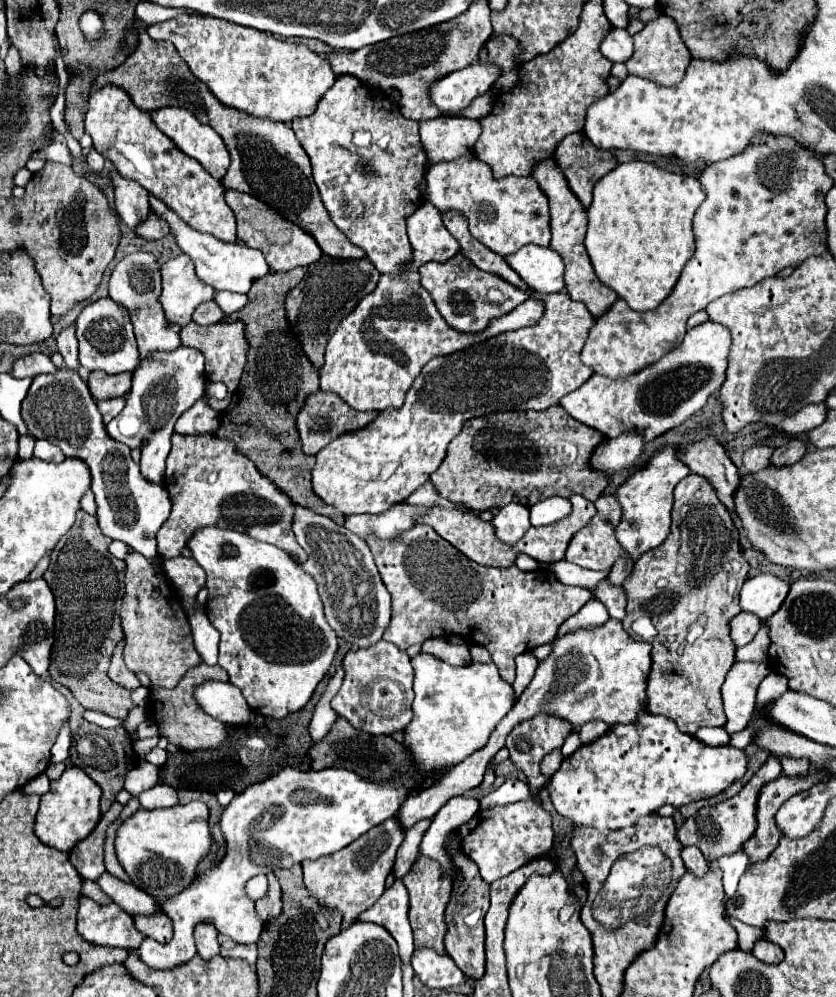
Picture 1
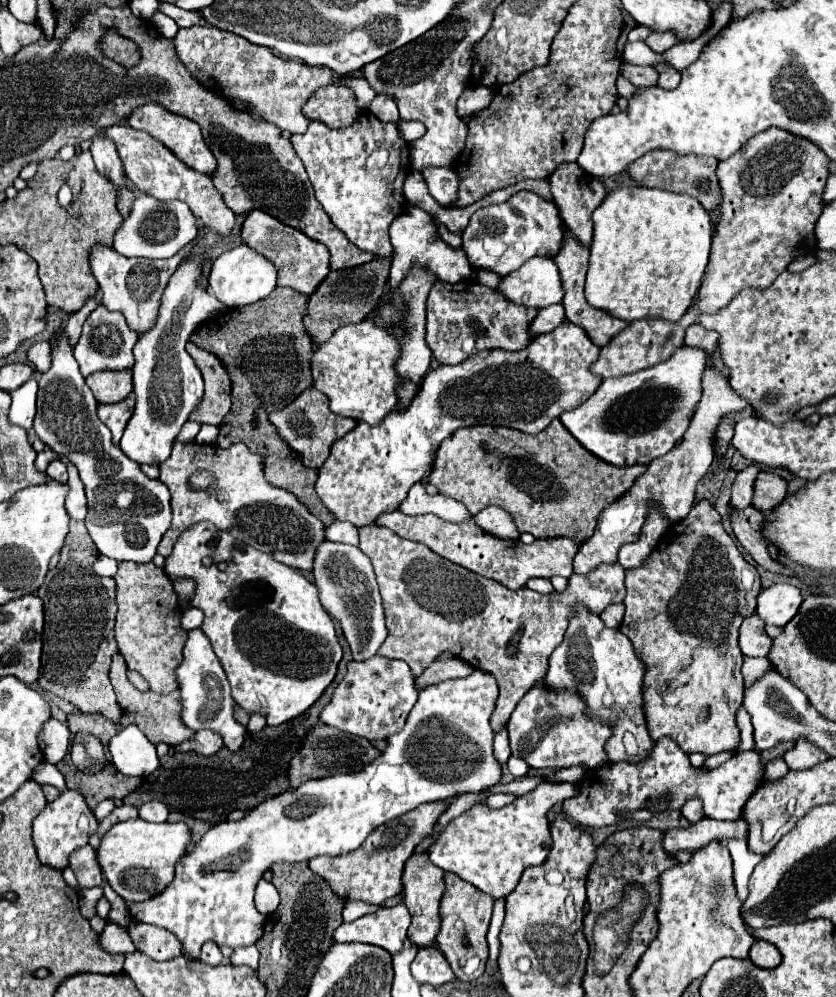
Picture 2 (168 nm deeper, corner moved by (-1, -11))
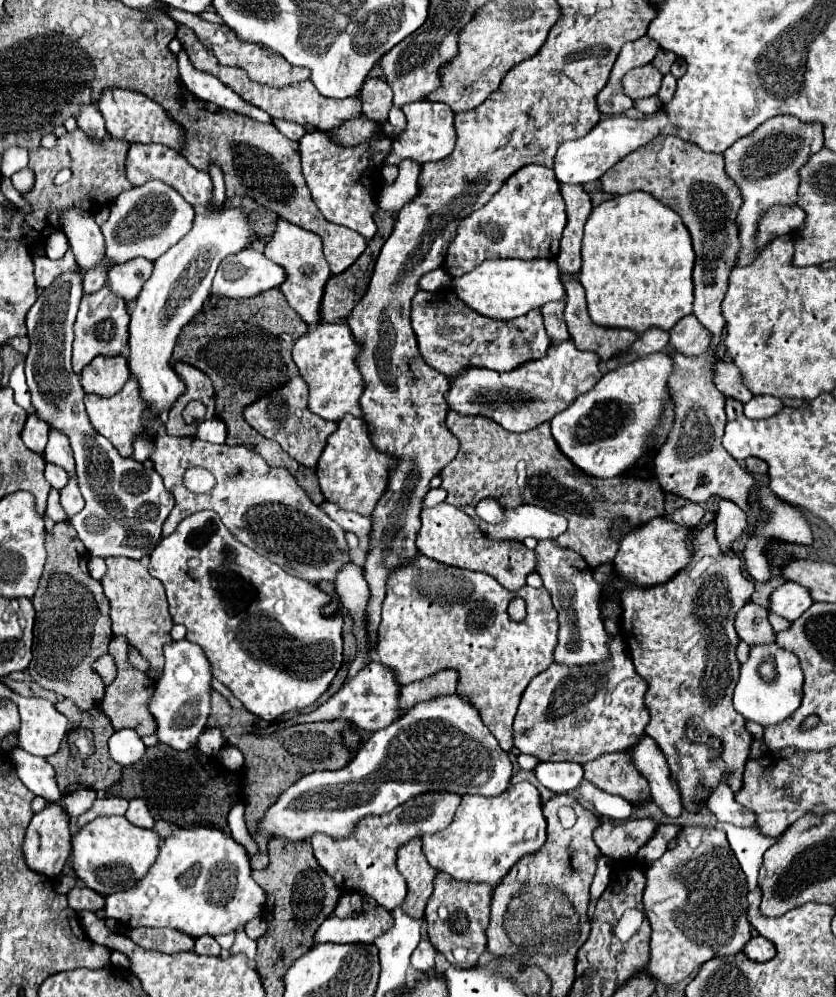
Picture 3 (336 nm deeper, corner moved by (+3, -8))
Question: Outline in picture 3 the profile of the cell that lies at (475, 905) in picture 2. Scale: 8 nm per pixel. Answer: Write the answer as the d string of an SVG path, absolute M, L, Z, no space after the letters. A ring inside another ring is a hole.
M437 873L433 881L435 889L427 901L425 907L425 921L427 921L427 933L429 941L433 947L445 955L445 959L451 965L459 965L455 957L451 955L453 947L465 947L467 949L467 961L461 967L473 967L477 965L479 955L487 947L487 937L485 929L489 925L489 901L491 901L491 891L489 885L473 883L473 881L457 881L449 877L447 873Z

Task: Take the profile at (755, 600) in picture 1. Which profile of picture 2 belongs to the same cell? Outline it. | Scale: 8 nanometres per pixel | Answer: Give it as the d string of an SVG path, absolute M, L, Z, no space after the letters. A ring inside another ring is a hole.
M773 584L769 588L763 588L757 596L757 616L765 624L783 626L787 624L801 606L803 596L801 590L791 584Z

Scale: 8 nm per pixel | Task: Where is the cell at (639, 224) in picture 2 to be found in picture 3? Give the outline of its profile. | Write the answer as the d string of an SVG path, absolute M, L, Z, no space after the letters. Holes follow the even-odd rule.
M643 191L617 195L591 211L581 241L583 267L579 281L587 293L595 325L645 333L651 327L669 331L693 307L693 263L689 231L681 217Z

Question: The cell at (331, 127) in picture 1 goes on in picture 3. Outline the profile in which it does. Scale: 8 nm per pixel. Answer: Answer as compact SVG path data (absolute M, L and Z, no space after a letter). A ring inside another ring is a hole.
M311 131L299 141L299 145L303 177L323 217L331 223L357 231L369 241L377 231L373 221L373 213L377 211L377 197L373 195L377 189L381 189L381 167L389 153L391 139L373 139L365 145L345 149L333 143L327 133Z

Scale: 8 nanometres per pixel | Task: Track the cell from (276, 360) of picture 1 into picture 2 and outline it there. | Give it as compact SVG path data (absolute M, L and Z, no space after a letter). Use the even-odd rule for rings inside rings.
M275 288L265 300L257 304L231 308L227 314L217 314L203 322L191 336L191 342L205 348L221 358L227 366L233 382L233 406L231 412L221 422L221 434L217 444L229 446L233 442L243 442L251 452L263 458L263 472L269 484L293 492L301 504L309 508L317 518L329 526L333 516L325 512L325 506L317 498L313 484L317 480L317 470L303 466L301 456L277 436L277 428L269 424L269 412L289 404L303 390L313 386L313 376L309 368L309 356L313 354L311 338L303 326L303 314L307 306L307 296L293 292L293 288Z

